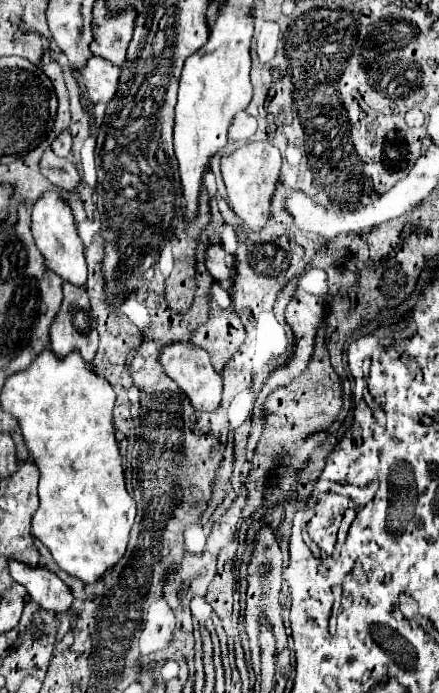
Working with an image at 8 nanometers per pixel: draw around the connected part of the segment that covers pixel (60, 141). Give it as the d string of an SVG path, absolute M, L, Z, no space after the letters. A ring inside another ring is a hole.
M63 131L55 141L53 141L53 151L59 157L69 157L71 155L71 133Z

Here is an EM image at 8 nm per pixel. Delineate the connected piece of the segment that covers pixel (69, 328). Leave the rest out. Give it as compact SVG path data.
M63 283L63 303L51 325L51 349L57 357L67 357L77 351L87 363L97 351L97 331L89 309L89 297L83 287Z

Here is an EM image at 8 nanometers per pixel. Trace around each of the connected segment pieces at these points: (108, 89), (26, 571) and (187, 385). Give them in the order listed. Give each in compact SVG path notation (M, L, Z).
M93 55L87 61L85 69L81 69L81 85L87 89L91 101L107 105L111 97L115 97L117 93L119 75L121 75L119 67Z
M9 561L9 571L11 577L27 589L31 599L41 605L41 609L55 613L65 613L71 609L71 591L55 573L43 567L31 569L17 561Z
M173 343L161 351L161 365L165 373L181 387L181 391L187 395L191 401L193 409L203 411L203 413L213 413L221 405L221 395L223 395L223 379L221 375L213 369L209 361L209 353L199 349L193 343Z

